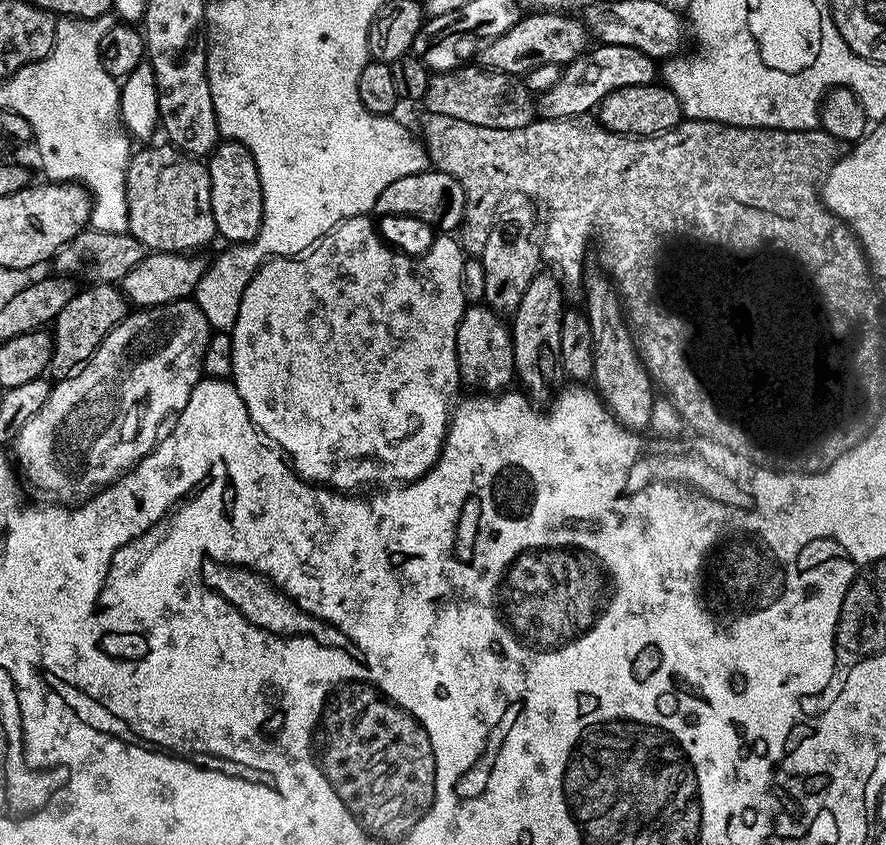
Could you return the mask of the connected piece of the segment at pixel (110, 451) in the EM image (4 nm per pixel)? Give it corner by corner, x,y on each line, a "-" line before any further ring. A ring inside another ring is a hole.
183,299
172,301
169,304
154,305
152,308
129,311
124,320
113,326
110,334
106,334
106,338
100,343
98,350
84,363
79,372
74,373
73,376
67,376
65,380
56,380
52,384
50,398
46,398
42,410
38,410
38,414
34,414
34,418
30,418
30,422
26,422
26,426
22,426
22,430
16,433
14,441
16,456
14,452
14,460
22,476
22,471
24,471
25,477
23,476
23,479
25,481
28,479
44,495
41,497
65,506
79,506
84,501
92,499
99,489
115,484
125,472
132,469
134,464
139,464
147,452
151,452
156,447
156,441
160,439
162,429
165,427
164,419
168,415
171,417
173,414
179,414
186,406
194,386
202,378
204,371
203,356
206,354
209,339
210,329
206,322
206,314
202,314
202,310
196,305
195,299

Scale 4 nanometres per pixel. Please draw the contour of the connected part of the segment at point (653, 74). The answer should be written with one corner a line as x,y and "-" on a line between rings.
597,43
585,50
578,58
563,65
558,82
554,82
550,90
539,93
538,112
541,117
549,120
583,116
591,113
614,90
622,90
626,86
650,84
657,79
657,76
657,61
651,56
642,54
642,50
634,46

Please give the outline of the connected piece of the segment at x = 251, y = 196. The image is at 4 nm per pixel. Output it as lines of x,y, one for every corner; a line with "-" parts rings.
224,140
217,144
206,163
210,174
210,210
214,214
217,233
225,236
229,245
247,244
258,234
264,213
262,182
250,150
239,140

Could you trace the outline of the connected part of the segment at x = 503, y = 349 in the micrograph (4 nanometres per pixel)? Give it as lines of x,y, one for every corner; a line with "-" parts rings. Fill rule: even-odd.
483,303
465,307
462,318
458,322
458,334
456,335
456,357
460,367
460,379
465,385
469,384
472,390
480,394
499,394
513,383
516,375
516,363
514,362
514,346
512,334
507,323
502,321
501,313
493,312

